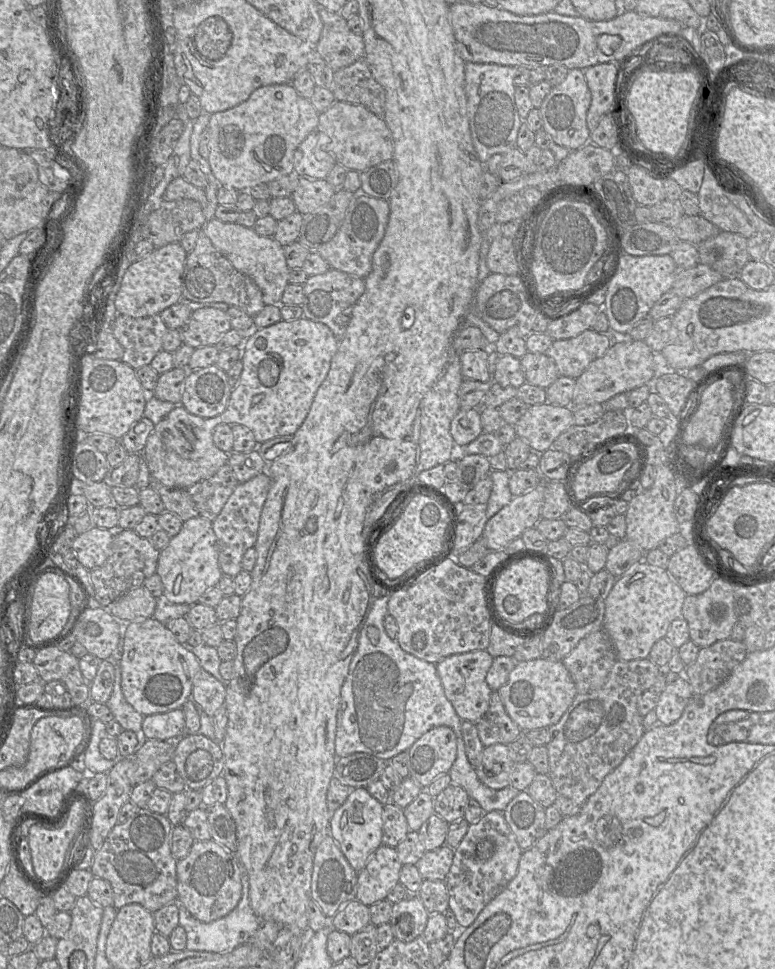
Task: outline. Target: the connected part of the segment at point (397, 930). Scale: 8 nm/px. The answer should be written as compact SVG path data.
M411 894L392 906L389 923L395 939L410 942L422 936L430 913L416 894Z

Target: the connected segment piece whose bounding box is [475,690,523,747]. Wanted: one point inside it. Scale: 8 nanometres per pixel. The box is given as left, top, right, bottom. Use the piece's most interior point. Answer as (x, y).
(496, 726)

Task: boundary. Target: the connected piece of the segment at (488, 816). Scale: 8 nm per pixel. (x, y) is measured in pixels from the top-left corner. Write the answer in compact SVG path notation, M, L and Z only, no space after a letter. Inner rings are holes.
M503 812L484 813L479 821L469 824L465 836L454 849L453 862L445 879L449 909L461 928L469 927L482 909L514 878L522 852Z

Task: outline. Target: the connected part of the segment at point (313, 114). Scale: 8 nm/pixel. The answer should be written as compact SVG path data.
M291 83L270 84L257 88L240 104L210 114L209 156L211 171L221 186L237 191L294 173L296 150L313 131L317 131L319 113L310 100L302 97Z

